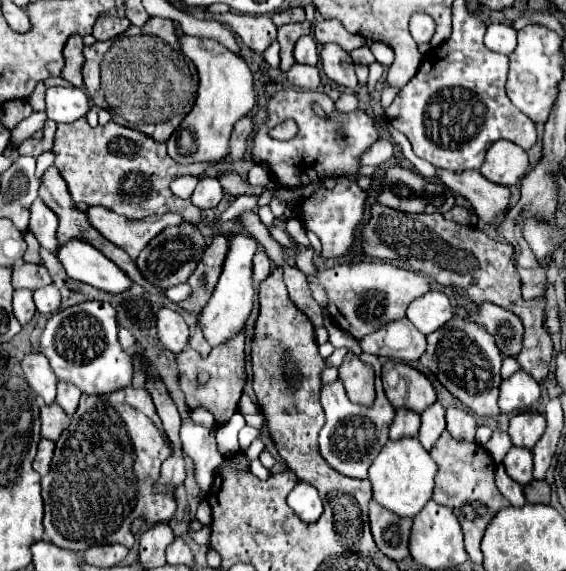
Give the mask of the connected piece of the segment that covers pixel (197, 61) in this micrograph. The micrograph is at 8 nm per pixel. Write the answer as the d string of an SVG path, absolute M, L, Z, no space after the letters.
M179 36L181 52L193 60L199 74L199 90L191 112L179 124L177 132L167 140L169 156L179 164L191 162L221 162L227 154L229 134L233 124L243 118L255 104L253 94L253 76L243 58L227 50L219 40L197 38L197 36Z

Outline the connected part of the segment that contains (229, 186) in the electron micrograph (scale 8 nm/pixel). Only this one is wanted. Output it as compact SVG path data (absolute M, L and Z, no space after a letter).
M231 170L231 172L221 172L219 176L217 176L217 180L221 182L221 186L223 186L223 190L227 192L227 194L233 194L233 196L241 196L241 194L261 194L261 190L263 188L253 188L253 186L249 186L249 182L247 180L243 180L235 170Z

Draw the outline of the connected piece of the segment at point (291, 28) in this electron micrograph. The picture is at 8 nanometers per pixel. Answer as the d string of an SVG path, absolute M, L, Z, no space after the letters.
M301 22L301 24L285 24L279 28L279 44L281 44L281 62L279 62L279 70L287 72L295 58L293 58L293 46L297 42L299 36L309 34L311 32L311 22Z

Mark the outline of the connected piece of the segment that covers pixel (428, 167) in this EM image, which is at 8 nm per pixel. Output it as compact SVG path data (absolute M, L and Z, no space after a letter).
M391 128L391 134L393 134L393 140L401 146L401 150L403 150L403 154L405 154L405 158L414 165L421 175L432 179L437 178L436 167L433 167L433 165L426 160L418 158L413 152L412 146L409 144L409 140L407 140L403 134L399 134L399 132L397 132L397 130L393 130L393 128Z

